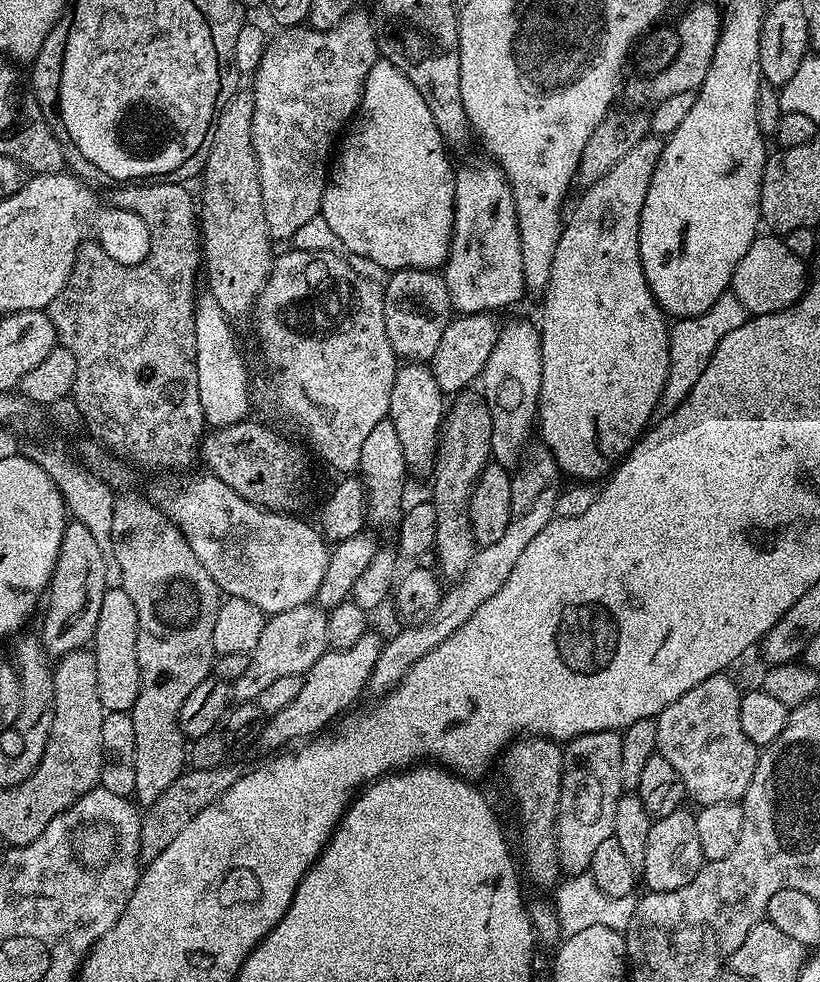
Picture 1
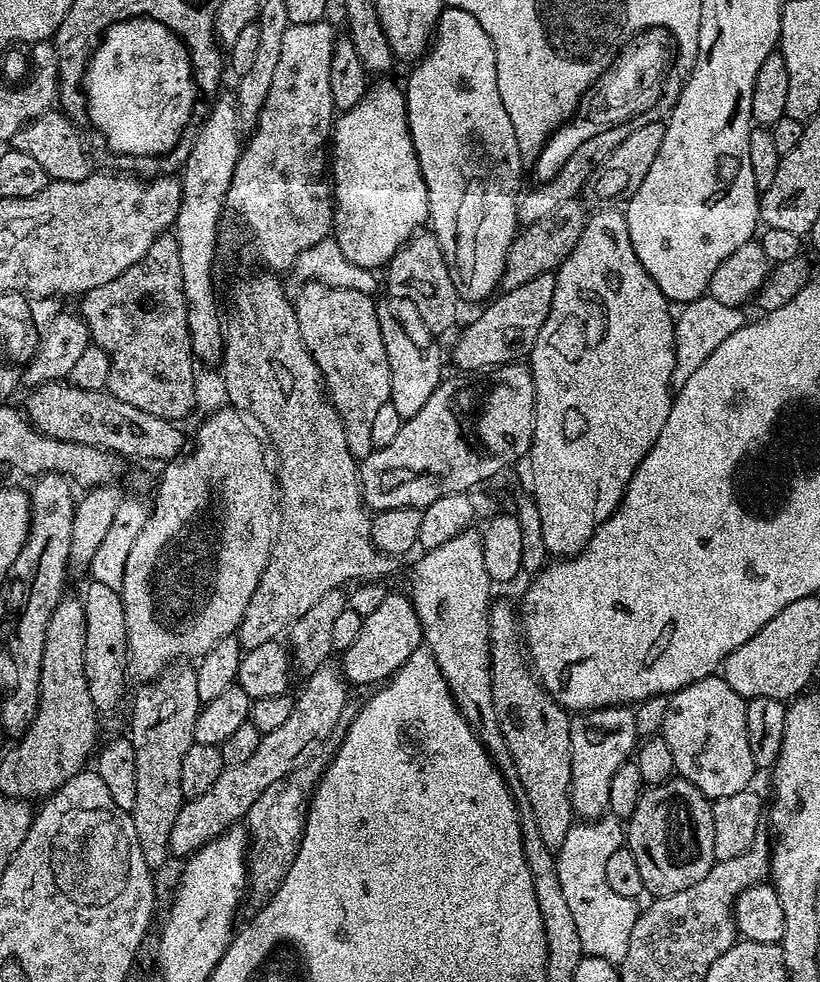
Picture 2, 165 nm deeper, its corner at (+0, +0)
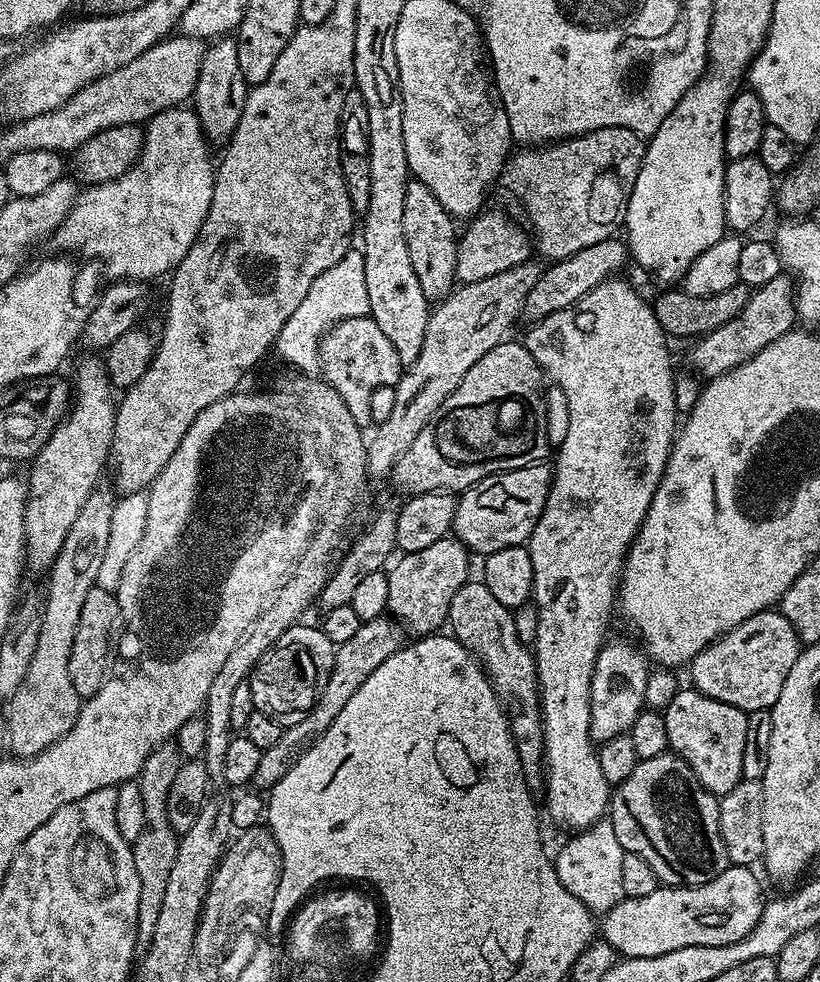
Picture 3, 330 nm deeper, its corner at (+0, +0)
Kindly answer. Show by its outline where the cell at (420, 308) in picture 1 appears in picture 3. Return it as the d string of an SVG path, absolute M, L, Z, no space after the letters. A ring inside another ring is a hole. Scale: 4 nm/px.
M415 178L409 179L406 186L406 206L402 206L402 227L406 230L406 246L410 250L410 262L414 262L414 275L418 278L418 283L422 286L422 294L426 294L429 302L439 302L453 291L457 283L456 278L456 259L458 258L458 227L457 221L452 213L448 212L438 198L429 188Z

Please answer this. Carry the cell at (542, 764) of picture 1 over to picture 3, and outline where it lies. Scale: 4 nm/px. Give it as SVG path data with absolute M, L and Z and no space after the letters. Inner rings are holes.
M472 578L454 594L447 623L451 635L483 664L496 697L507 711L526 782L529 788L536 790L544 782L544 722L540 718L540 683L533 649L524 645L520 628L512 616L515 616L513 609L502 606L502 602L490 594L485 584Z

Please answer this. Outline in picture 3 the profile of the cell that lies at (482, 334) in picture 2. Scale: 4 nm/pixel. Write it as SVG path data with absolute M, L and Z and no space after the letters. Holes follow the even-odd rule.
M609 238L602 242L594 242L594 246L586 246L586 250L578 250L578 254L568 256L565 260L549 263L548 268L545 267L541 271L538 282L534 282L534 290L530 290L524 303L523 315L529 316L529 321L535 322L544 320L558 310L576 307L583 296L594 290L594 286L623 273L620 271L623 270L624 263L629 263L629 260L627 243L620 238Z

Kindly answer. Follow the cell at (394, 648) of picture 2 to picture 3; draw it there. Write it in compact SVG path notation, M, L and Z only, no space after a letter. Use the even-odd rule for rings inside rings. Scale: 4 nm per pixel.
M445 538L426 546L426 550L405 552L399 558L400 561L397 559L387 569L390 582L388 612L391 619L397 620L405 633L416 638L439 633L443 629L440 627L445 627L454 594L470 579L467 546L455 538Z

